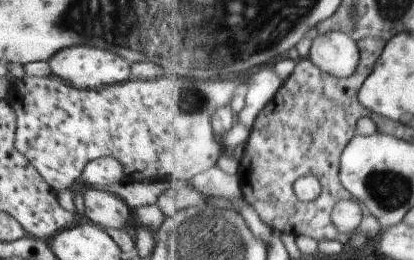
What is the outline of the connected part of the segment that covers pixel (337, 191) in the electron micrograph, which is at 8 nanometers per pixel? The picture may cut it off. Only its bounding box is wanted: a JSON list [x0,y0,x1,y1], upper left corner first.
[239,38,388,243]

